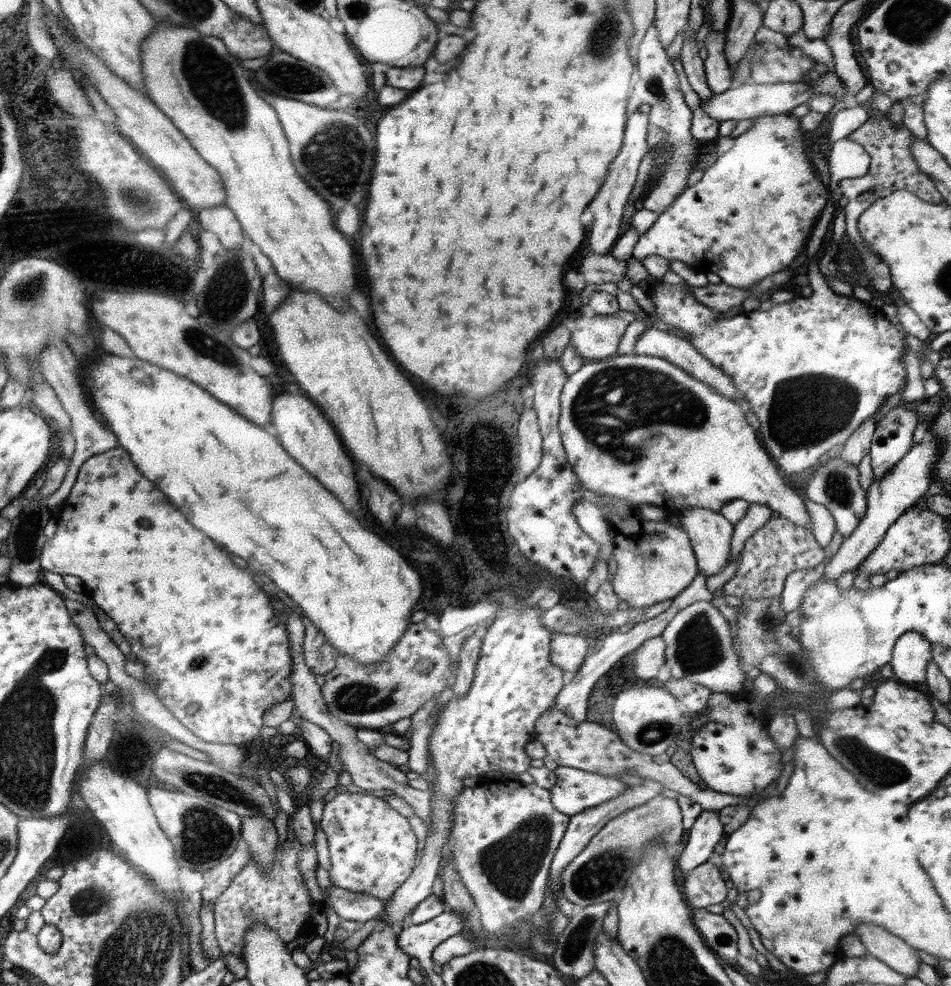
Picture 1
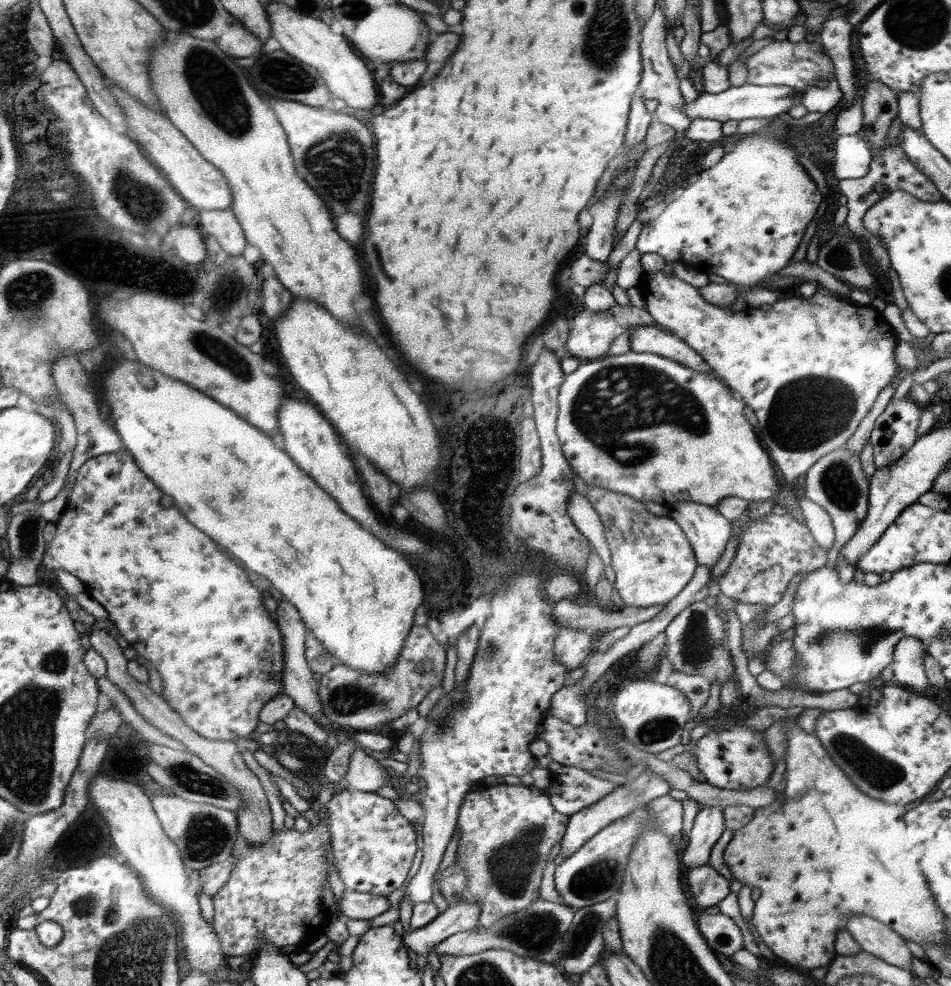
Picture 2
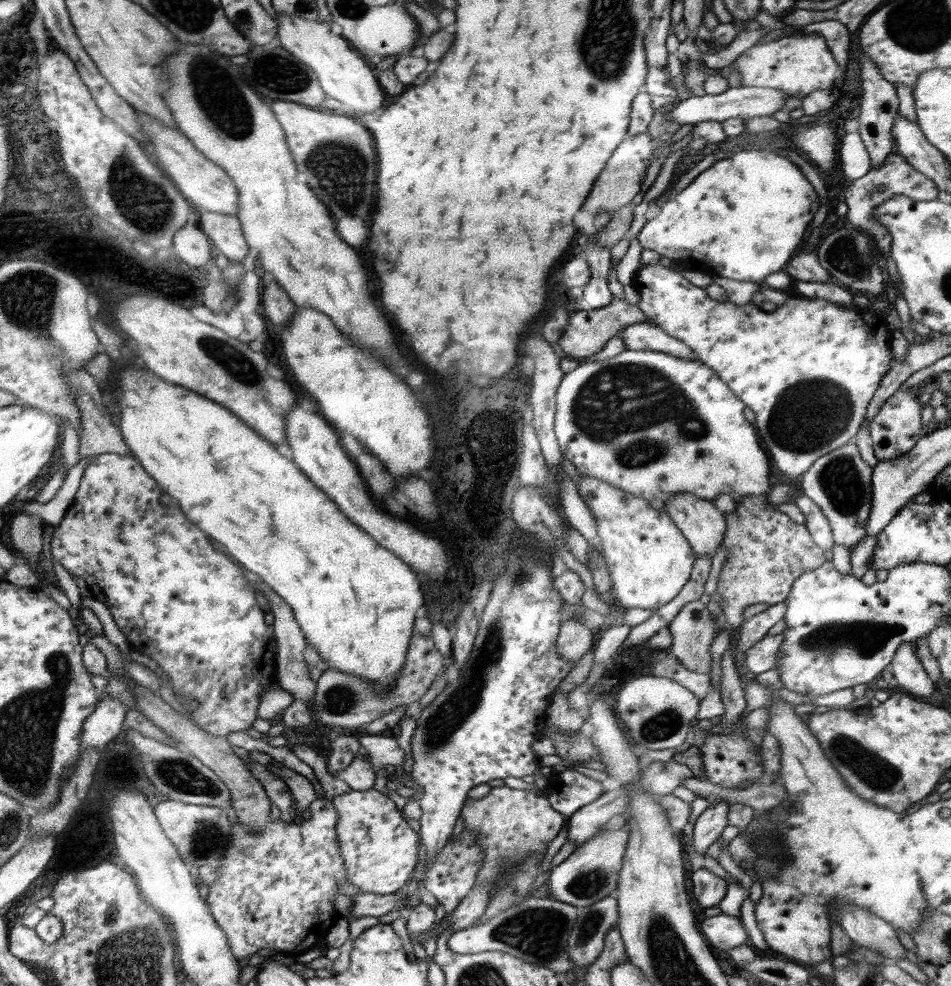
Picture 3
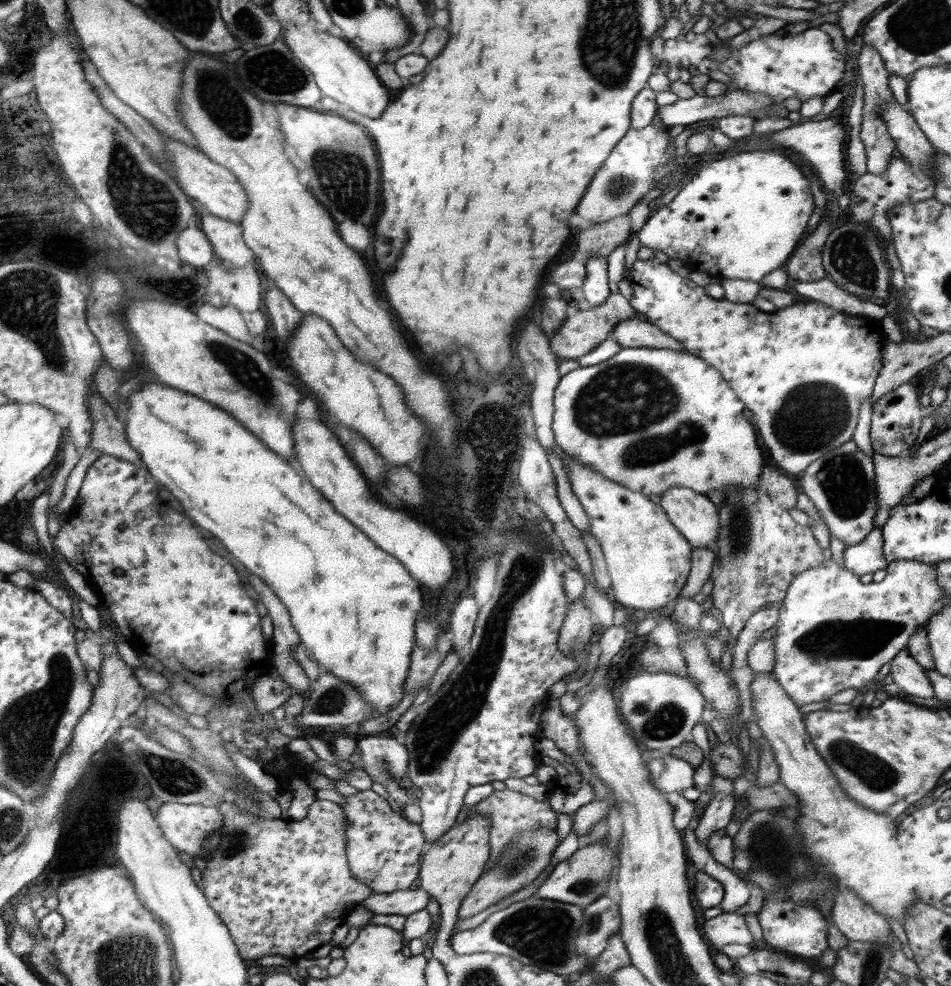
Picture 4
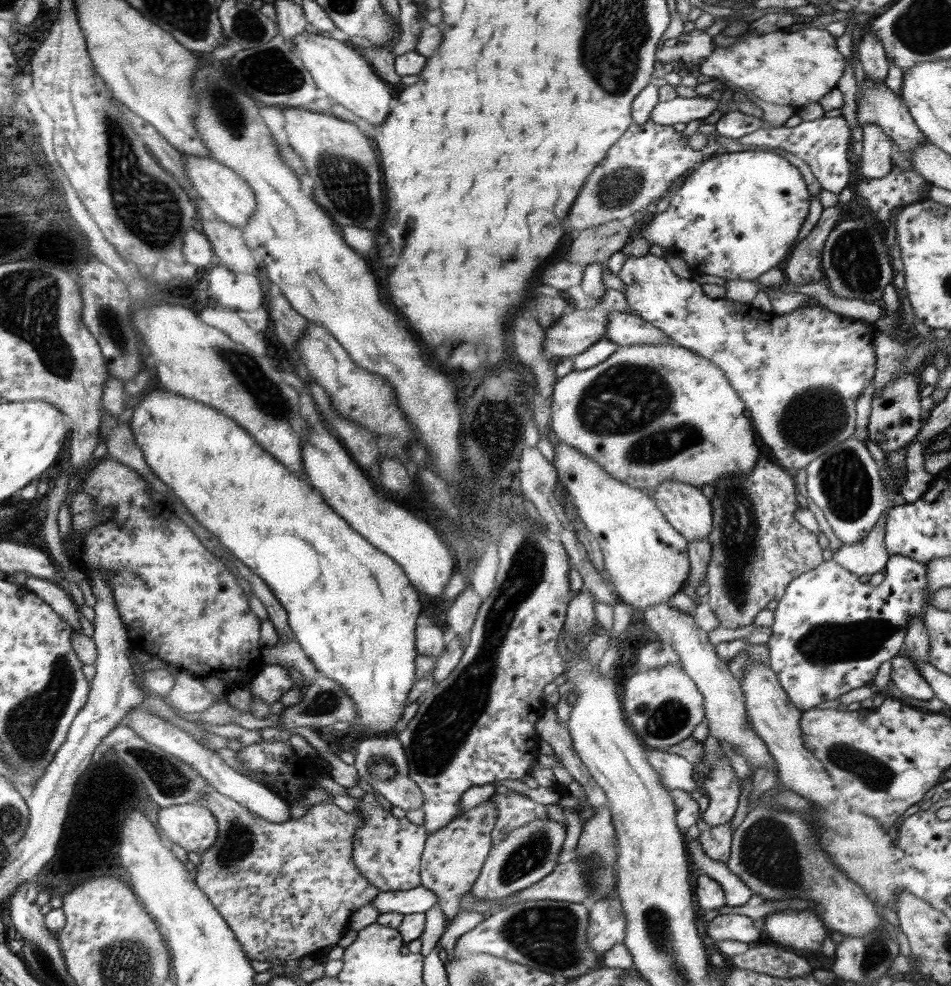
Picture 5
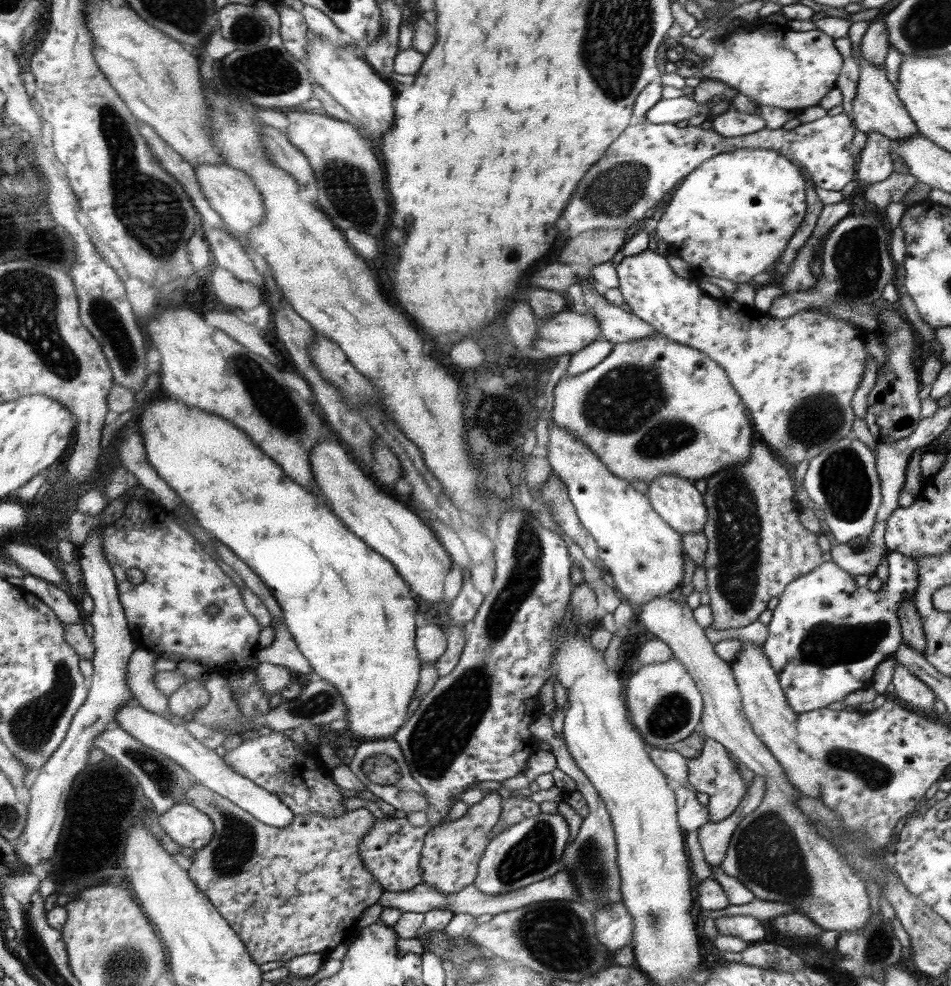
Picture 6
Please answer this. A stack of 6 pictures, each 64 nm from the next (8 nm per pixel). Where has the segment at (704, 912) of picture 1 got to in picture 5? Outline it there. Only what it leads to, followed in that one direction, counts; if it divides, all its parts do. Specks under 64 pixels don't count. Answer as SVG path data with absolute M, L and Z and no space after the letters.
M741 914L717 915L707 923L706 932L716 944L724 940L734 940L753 945L763 940L760 922Z

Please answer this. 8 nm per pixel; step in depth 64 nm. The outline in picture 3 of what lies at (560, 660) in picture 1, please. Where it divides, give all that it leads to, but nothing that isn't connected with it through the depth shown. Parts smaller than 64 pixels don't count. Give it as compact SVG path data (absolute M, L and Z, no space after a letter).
M568 617L560 625L557 653L568 662L578 662L586 652L594 649L591 630L580 617Z

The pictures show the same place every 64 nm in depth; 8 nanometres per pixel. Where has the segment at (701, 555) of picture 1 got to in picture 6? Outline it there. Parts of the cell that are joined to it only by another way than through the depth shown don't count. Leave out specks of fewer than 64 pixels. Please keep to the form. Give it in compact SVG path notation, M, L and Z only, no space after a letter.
M661 474L648 486L646 496L668 526L681 535L703 530L707 508L693 482L673 474Z

